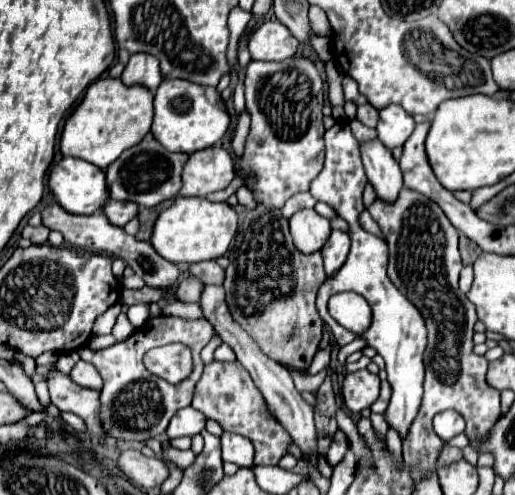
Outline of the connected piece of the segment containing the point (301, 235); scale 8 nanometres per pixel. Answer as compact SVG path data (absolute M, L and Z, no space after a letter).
M298 210L290 218L290 234L302 254L312 254L322 250L330 238L330 222L316 214L316 210Z

